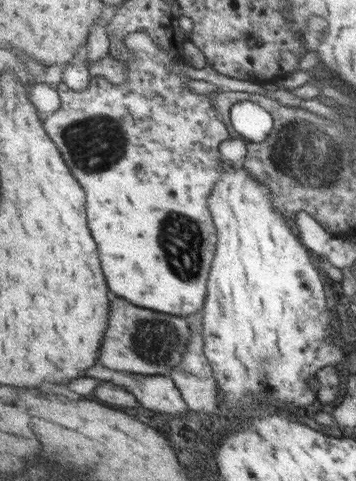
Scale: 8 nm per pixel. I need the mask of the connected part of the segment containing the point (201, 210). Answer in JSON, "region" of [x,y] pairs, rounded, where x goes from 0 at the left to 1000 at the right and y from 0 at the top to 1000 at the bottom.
{"region":[[[413,64],[362,69],[346,79],[346,87],[374,116],[374,123],[354,129],[354,141],[362,141],[360,168],[343,177],[320,177],[289,158],[264,160],[253,179],[225,189],[171,170],[160,179],[174,208],[171,220],[160,233],[132,241],[124,264],[138,283],[149,283],[160,304],[171,308],[183,333],[194,324],[194,341],[199,341],[205,358],[216,358],[216,366],[228,366],[222,374],[228,374],[228,383],[239,383],[239,395],[250,399],[250,474],[261,474],[261,491],[267,491],[278,524],[284,524],[284,549],[295,557],[295,574],[301,574],[306,595],[317,599],[317,607],[329,615],[346,615],[346,620],[368,624],[385,636],[520,659],[531,657],[531,653],[548,653],[559,644],[570,647],[570,636],[579,630],[593,545],[601,543],[598,536],[607,536],[612,509],[610,472],[598,457],[598,443],[587,432],[584,420],[590,416],[584,412],[607,378],[624,368],[632,353],[629,341],[638,339],[621,324],[618,304],[632,291],[643,291],[657,281],[657,274],[646,274],[640,268],[643,262],[621,245],[612,225],[587,195],[573,198],[542,191],[525,179],[525,170],[537,162],[525,154],[508,154],[503,146],[480,146],[480,137],[525,133],[517,121],[500,121],[497,114],[466,106],[435,81],[424,79]]]}

